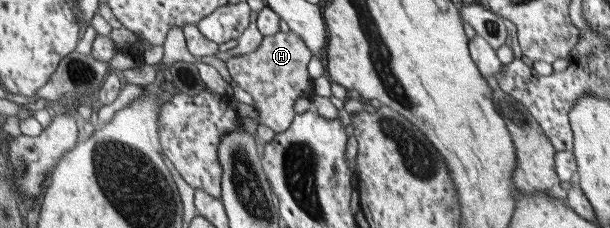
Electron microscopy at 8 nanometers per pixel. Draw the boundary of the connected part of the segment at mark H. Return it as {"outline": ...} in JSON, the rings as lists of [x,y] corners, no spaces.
{"outline":[[[289,30],[263,38],[255,52],[234,56],[226,62],[232,82],[246,91],[254,100],[254,108],[259,112],[260,124],[277,133],[283,133],[296,116],[294,105],[304,97],[312,97],[314,84],[308,75],[311,51],[308,46]]]}

